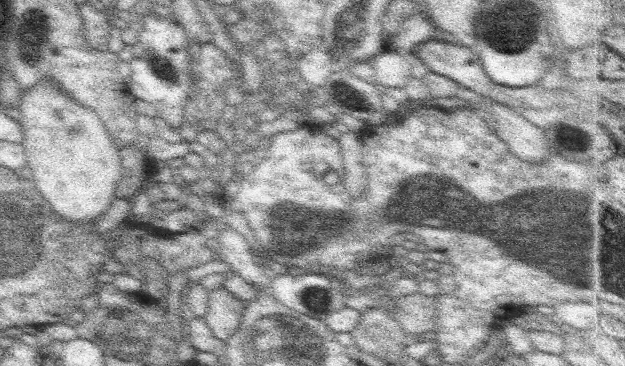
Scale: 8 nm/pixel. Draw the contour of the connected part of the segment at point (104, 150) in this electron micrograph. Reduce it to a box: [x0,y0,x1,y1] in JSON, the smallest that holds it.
[19,79,123,224]

